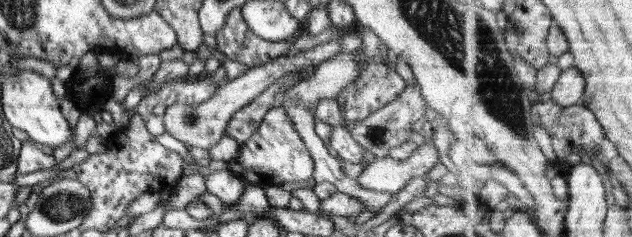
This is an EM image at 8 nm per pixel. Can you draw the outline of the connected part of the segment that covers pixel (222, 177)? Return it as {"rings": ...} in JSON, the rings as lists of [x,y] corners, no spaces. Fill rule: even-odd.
{"rings":[[[202,168],[200,177],[203,190],[218,196],[224,204],[241,198],[242,180],[229,169],[217,169],[207,173],[207,168]]]}

